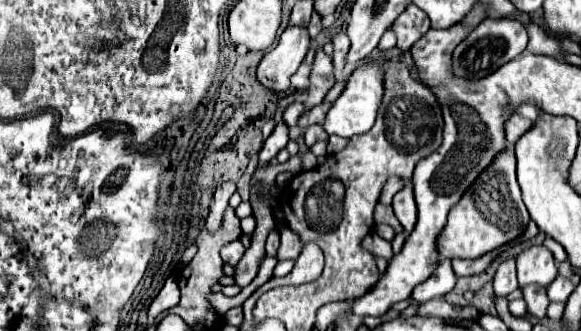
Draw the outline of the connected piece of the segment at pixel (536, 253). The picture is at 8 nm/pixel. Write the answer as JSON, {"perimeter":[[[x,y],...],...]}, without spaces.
{"perimeter":[[[544,246],[526,248],[516,258],[516,268],[518,268],[520,288],[526,288],[530,284],[540,286],[540,288],[548,288],[554,282],[554,278],[558,276],[556,262]]]}

